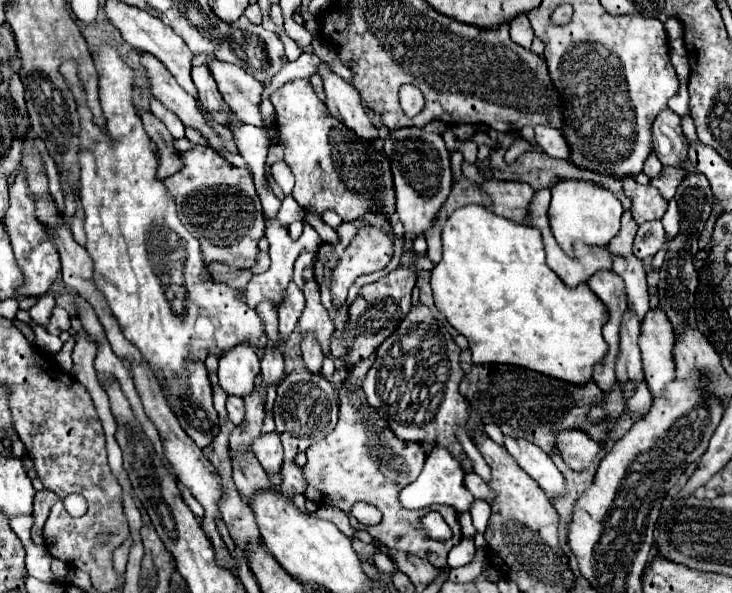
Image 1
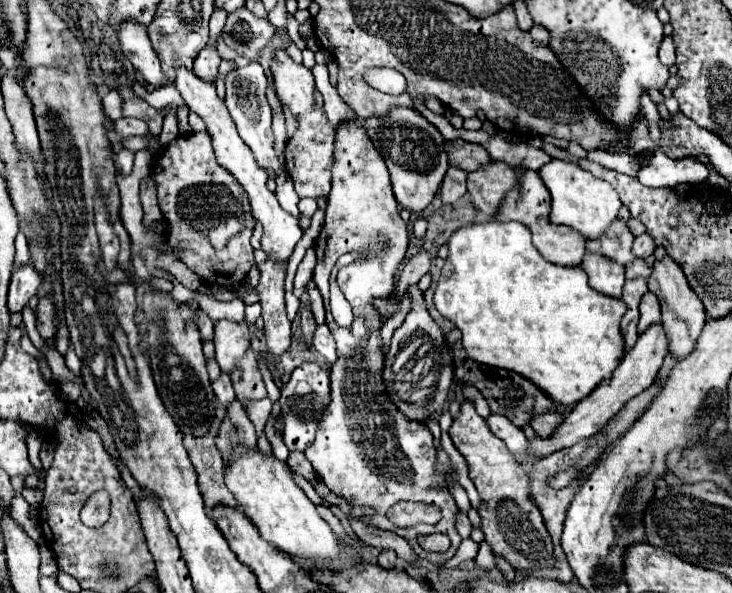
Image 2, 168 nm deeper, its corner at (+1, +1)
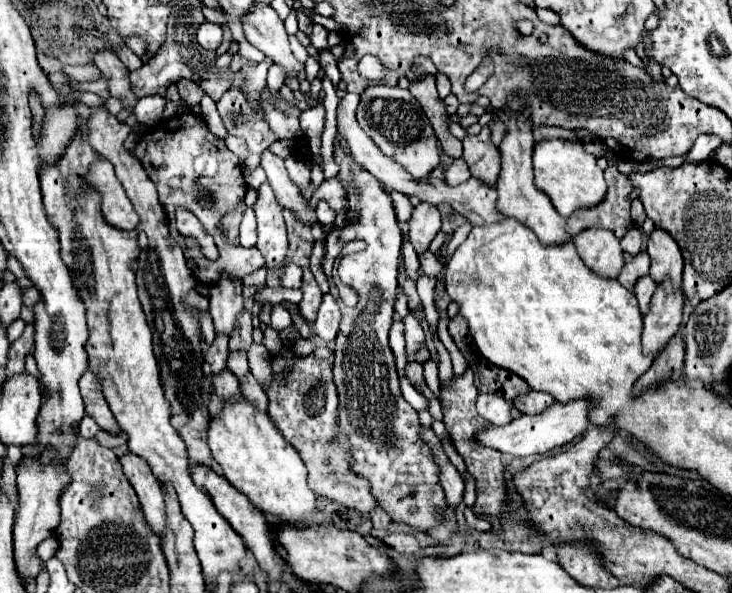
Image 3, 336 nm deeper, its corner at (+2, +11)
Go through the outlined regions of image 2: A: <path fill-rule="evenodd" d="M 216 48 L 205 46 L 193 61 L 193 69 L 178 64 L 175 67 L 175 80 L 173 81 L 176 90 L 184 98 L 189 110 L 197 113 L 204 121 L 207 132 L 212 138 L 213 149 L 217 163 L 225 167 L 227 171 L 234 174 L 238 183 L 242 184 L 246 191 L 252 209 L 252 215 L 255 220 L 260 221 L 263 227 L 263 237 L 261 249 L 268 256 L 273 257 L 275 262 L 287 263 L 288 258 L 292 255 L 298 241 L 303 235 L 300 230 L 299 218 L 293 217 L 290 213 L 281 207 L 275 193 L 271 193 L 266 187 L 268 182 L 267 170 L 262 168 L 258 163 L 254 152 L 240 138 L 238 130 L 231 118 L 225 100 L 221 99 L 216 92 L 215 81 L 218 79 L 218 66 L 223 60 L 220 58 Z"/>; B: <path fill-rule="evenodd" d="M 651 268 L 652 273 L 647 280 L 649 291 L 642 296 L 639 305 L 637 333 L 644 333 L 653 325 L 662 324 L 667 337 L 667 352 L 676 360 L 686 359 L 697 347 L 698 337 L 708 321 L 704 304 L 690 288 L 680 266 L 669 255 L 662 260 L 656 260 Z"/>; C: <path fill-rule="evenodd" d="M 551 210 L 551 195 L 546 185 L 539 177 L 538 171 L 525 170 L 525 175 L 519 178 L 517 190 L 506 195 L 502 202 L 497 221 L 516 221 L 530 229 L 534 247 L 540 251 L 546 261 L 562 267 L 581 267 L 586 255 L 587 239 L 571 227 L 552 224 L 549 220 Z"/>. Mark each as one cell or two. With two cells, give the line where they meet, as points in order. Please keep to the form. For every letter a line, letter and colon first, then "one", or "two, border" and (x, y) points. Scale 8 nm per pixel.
A: two, border (190, 70), (203, 81), (214, 83)
B: two, border (649, 291), (655, 296), (660, 305), (661, 323)
C: one

